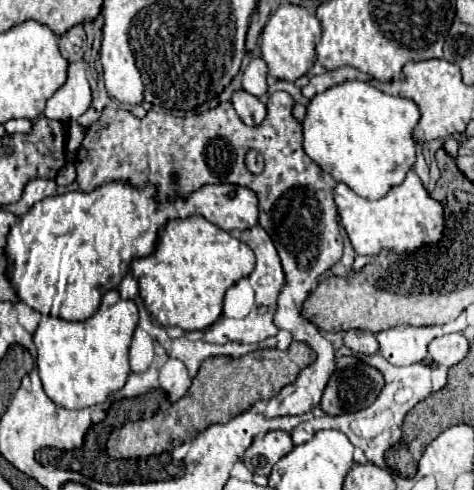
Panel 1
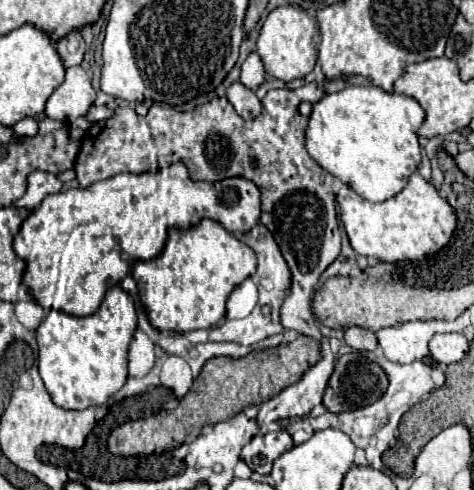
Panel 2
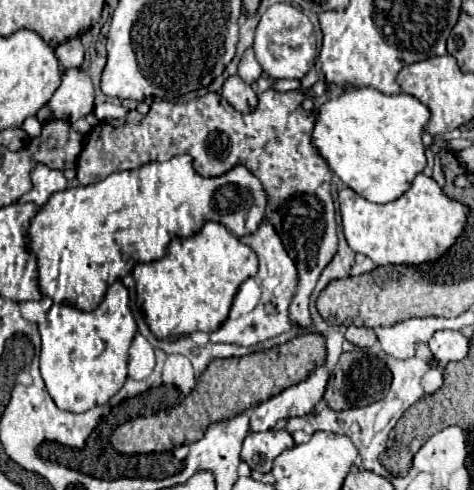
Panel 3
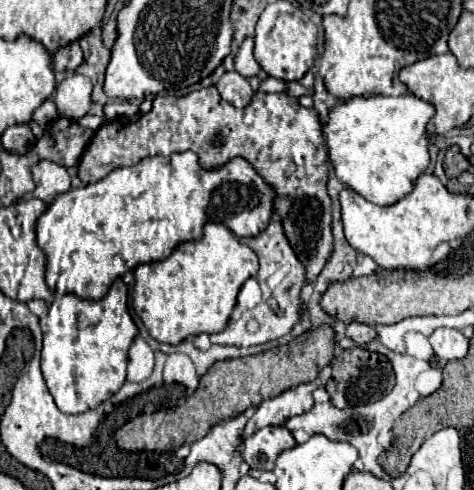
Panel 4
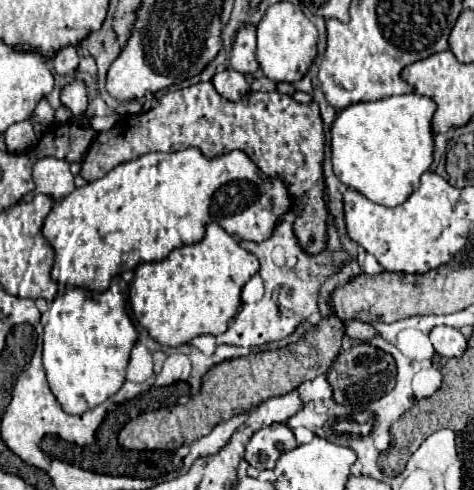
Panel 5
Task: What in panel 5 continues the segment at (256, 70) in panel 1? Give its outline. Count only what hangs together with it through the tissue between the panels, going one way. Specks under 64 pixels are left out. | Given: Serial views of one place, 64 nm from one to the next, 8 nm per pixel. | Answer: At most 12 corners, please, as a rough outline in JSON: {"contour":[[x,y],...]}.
{"contour":[[256,26],[236,32],[228,66],[256,72]]}

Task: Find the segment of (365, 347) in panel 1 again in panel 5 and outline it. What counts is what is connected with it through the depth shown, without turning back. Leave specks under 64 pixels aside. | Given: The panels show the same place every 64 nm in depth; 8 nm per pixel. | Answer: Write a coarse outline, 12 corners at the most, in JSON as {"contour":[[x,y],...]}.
{"contour":[[348,320],[346,334],[358,342],[376,336],[372,324]]}

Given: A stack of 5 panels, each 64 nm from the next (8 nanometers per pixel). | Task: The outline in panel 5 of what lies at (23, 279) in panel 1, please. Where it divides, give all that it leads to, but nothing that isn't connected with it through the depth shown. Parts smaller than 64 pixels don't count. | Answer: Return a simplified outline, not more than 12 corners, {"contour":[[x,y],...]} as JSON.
{"contour":[[240,150],[152,152],[58,200],[52,278],[110,280],[218,222],[260,242],[288,184]]}

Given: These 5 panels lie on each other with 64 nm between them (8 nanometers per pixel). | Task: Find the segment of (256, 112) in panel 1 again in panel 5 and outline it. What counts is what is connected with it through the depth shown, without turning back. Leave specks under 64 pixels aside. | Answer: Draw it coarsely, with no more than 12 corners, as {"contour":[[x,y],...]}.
{"contour":[[232,68],[218,72],[212,84],[232,102],[250,92],[246,78]]}

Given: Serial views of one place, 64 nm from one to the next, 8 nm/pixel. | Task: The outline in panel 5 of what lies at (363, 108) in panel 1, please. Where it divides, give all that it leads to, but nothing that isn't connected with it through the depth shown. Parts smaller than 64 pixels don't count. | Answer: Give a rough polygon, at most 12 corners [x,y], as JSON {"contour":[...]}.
{"contour":[[360,102],[332,126],[334,174],[402,204],[432,164],[436,102]]}

